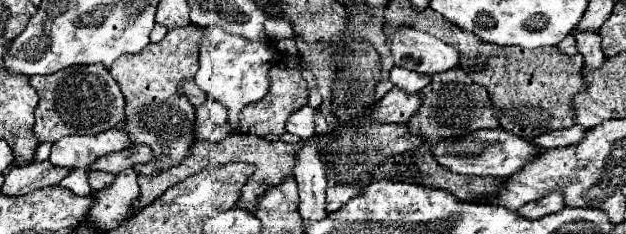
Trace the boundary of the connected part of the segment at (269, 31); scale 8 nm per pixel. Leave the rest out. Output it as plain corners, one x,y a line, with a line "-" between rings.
268,16
264,22
265,33
272,41
280,41
293,36
293,27
283,18

